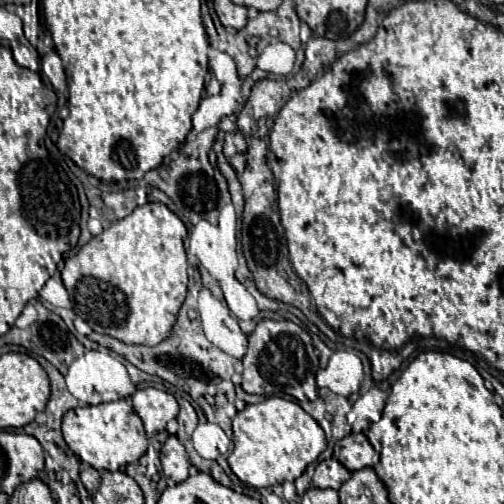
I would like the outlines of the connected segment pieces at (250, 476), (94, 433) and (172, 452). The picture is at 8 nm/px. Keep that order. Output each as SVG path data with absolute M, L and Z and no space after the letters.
M269 397L255 405L247 405L233 417L233 445L235 449L227 459L231 471L245 485L265 489L301 477L305 467L325 451L327 441L319 423L297 403Z
M127 399L67 411L63 415L63 439L79 461L97 471L123 471L147 451L143 423Z
M169 437L163 447L161 447L161 465L163 465L163 473L167 477L171 477L175 483L181 483L189 477L189 457L183 449L183 445L179 443L177 437Z

